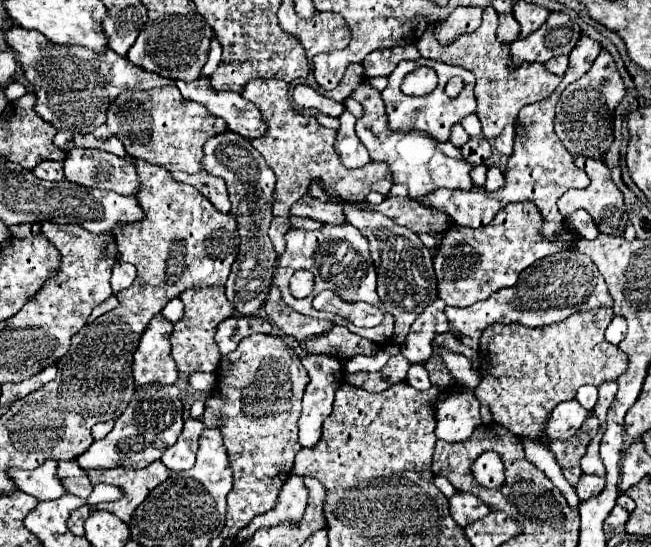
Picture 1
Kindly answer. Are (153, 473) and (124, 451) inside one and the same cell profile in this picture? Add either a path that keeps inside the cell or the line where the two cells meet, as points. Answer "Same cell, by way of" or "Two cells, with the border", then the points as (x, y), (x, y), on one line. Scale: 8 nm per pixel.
Two cells, with the border (87, 471), (91, 469), (110, 469), (116, 466), (140, 469), (161, 459)

